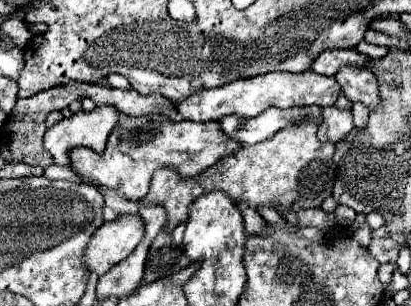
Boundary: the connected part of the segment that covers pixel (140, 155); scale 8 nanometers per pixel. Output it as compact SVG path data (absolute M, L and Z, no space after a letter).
M122 115L120 125L112 131L104 153L96 153L87 147L76 147L70 151L70 169L88 179L96 187L114 189L128 201L142 201L150 189L152 173L160 167L172 167L184 177L194 177L206 167L214 165L220 157L240 149L236 141L228 141L222 135L218 123L194 123L180 121L170 123L162 117L128 117Z

